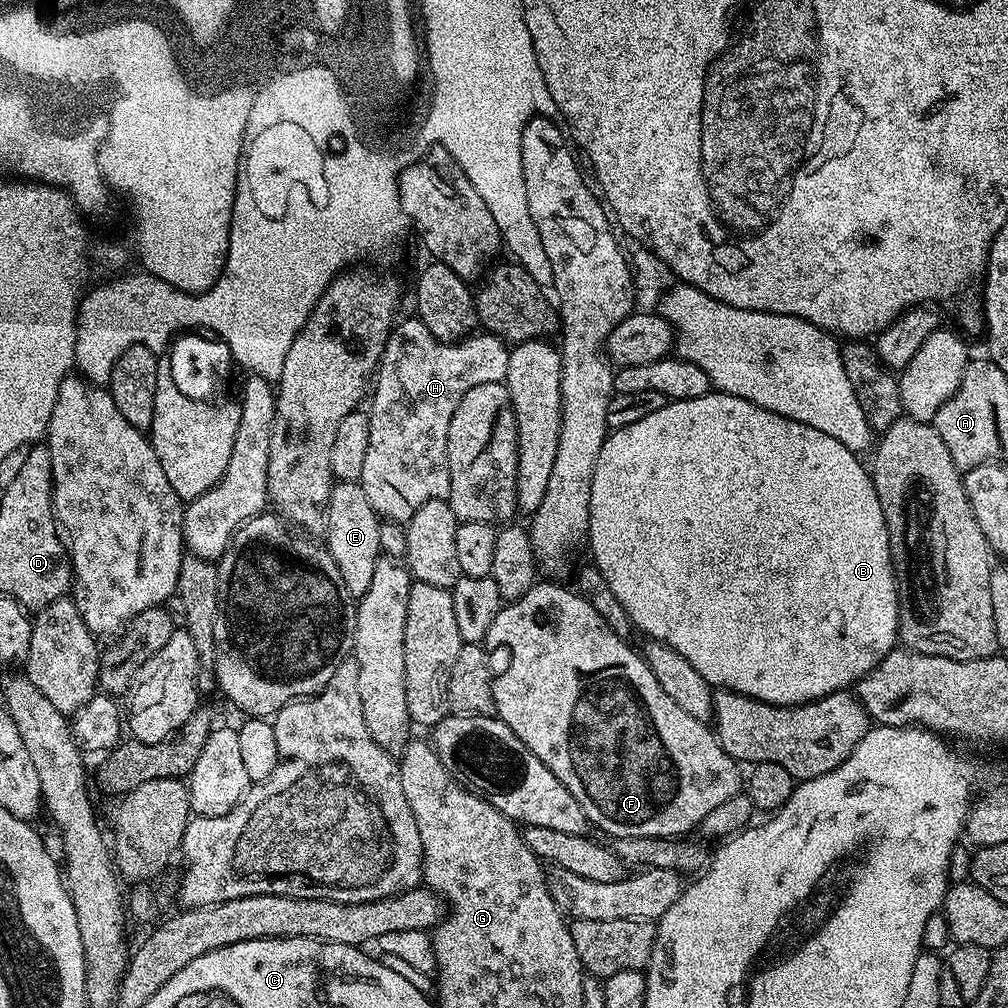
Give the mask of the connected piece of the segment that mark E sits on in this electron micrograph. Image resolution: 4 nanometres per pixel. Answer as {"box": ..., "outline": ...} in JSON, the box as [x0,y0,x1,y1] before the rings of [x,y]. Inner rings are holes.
{"box":[326,480,382,598],"outline":[[[341,480],[333,483],[326,505],[326,529],[328,528],[326,547],[334,558],[338,574],[342,574],[346,590],[353,598],[366,594],[370,578],[374,576],[374,566],[382,554],[378,542],[381,523],[381,517],[377,516],[374,506],[370,506],[366,490],[362,490],[359,482]]]}

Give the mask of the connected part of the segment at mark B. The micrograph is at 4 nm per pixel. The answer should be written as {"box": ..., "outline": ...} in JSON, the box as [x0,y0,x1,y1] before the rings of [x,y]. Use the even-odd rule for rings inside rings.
{"box":[586,390,900,707],"outline":[[[710,390],[705,396],[699,396],[693,400],[668,400],[662,406],[662,410],[654,410],[654,414],[641,418],[639,422],[633,422],[631,426],[609,431],[604,440],[602,450],[598,450],[598,462],[594,466],[594,478],[590,486],[590,518],[588,519],[588,534],[586,544],[592,547],[591,563],[601,572],[602,577],[610,584],[610,589],[618,598],[618,602],[625,608],[626,614],[632,621],[633,629],[645,632],[648,640],[657,640],[682,654],[702,678],[711,684],[713,689],[740,692],[743,696],[749,696],[755,700],[761,700],[767,704],[793,707],[798,704],[809,704],[811,700],[821,700],[831,692],[843,692],[851,689],[867,672],[874,670],[886,654],[898,644],[898,629],[900,626],[900,599],[896,593],[896,574],[892,570],[892,551],[888,541],[888,527],[886,518],[882,514],[882,506],[878,502],[876,487],[872,481],[869,469],[860,465],[861,457],[852,452],[838,438],[830,438],[830,434],[822,434],[822,430],[814,430],[814,426],[806,426],[802,422],[794,422],[782,414],[774,414],[770,410],[762,410],[762,406],[754,406],[754,402],[746,402],[746,398],[731,396],[725,392]]]}

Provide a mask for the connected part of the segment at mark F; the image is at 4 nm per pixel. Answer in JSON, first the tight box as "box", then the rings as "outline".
{"box":[488,582,741,838],"outline":[[[537,582],[530,590],[526,590],[526,594],[522,594],[516,600],[507,601],[501,607],[498,618],[494,618],[494,622],[490,625],[488,640],[491,643],[505,644],[509,654],[512,655],[504,668],[504,673],[501,676],[499,673],[492,681],[496,703],[495,715],[506,726],[510,726],[514,734],[518,734],[520,741],[547,766],[550,774],[554,774],[554,778],[558,778],[558,782],[562,782],[562,786],[566,786],[566,790],[574,794],[578,806],[582,806],[582,810],[588,816],[589,825],[596,827],[597,824],[602,831],[609,832],[612,838],[626,836],[680,838],[683,837],[680,836],[683,832],[688,832],[699,824],[701,827],[707,821],[708,815],[718,810],[722,802],[726,802],[726,798],[741,791],[741,765],[730,754],[726,754],[726,750],[716,738],[715,731],[705,721],[690,718],[690,714],[686,714],[686,710],[682,710],[682,706],[678,706],[678,702],[674,702],[674,698],[670,698],[666,690],[658,686],[658,678],[654,678],[654,674],[648,669],[643,655],[637,649],[635,652],[629,641],[620,640],[618,635],[614,634],[614,630],[610,630],[602,614],[598,614],[598,611],[591,606],[590,600],[572,588],[571,590],[563,588],[560,582],[548,583],[552,584]]]}

